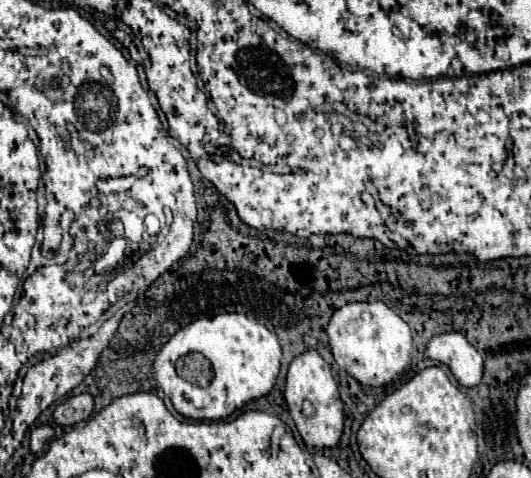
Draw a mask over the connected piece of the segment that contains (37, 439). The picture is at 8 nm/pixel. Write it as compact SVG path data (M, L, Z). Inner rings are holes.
M38 426L30 434L30 452L38 454L44 450L44 444L54 436L54 430L50 426Z

